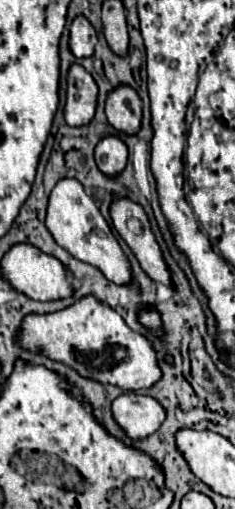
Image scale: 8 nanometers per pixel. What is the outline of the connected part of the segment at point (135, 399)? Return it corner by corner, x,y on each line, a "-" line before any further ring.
125,393
113,403
117,423
131,439
141,439
155,433
165,421
163,405
145,393

